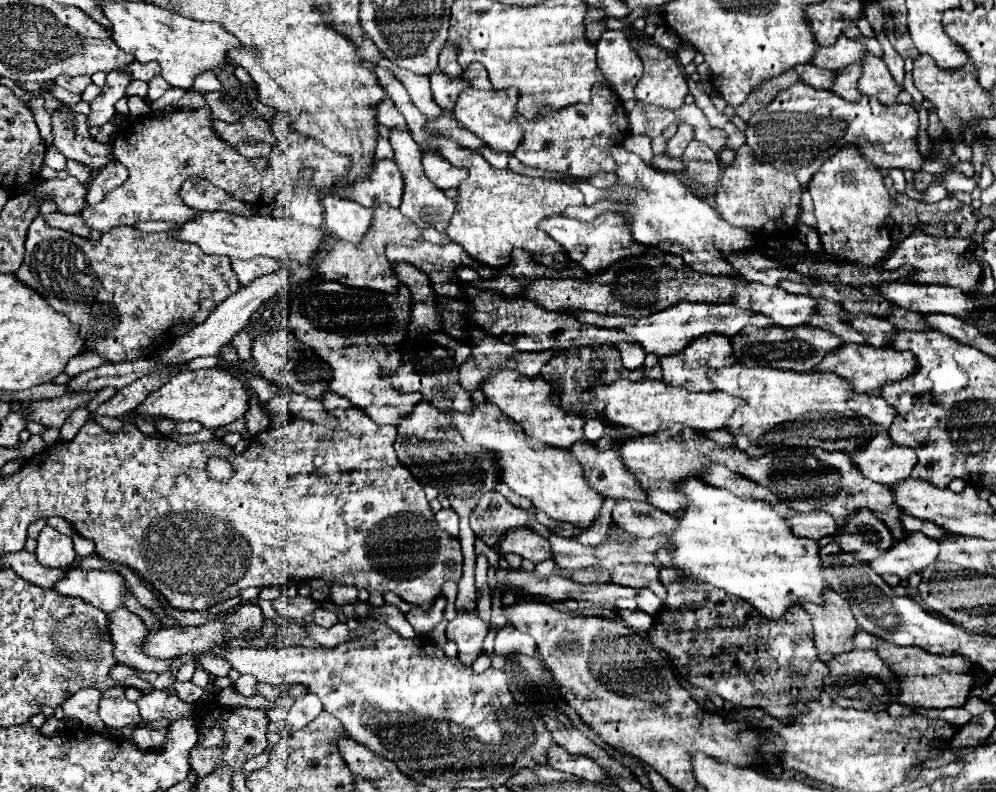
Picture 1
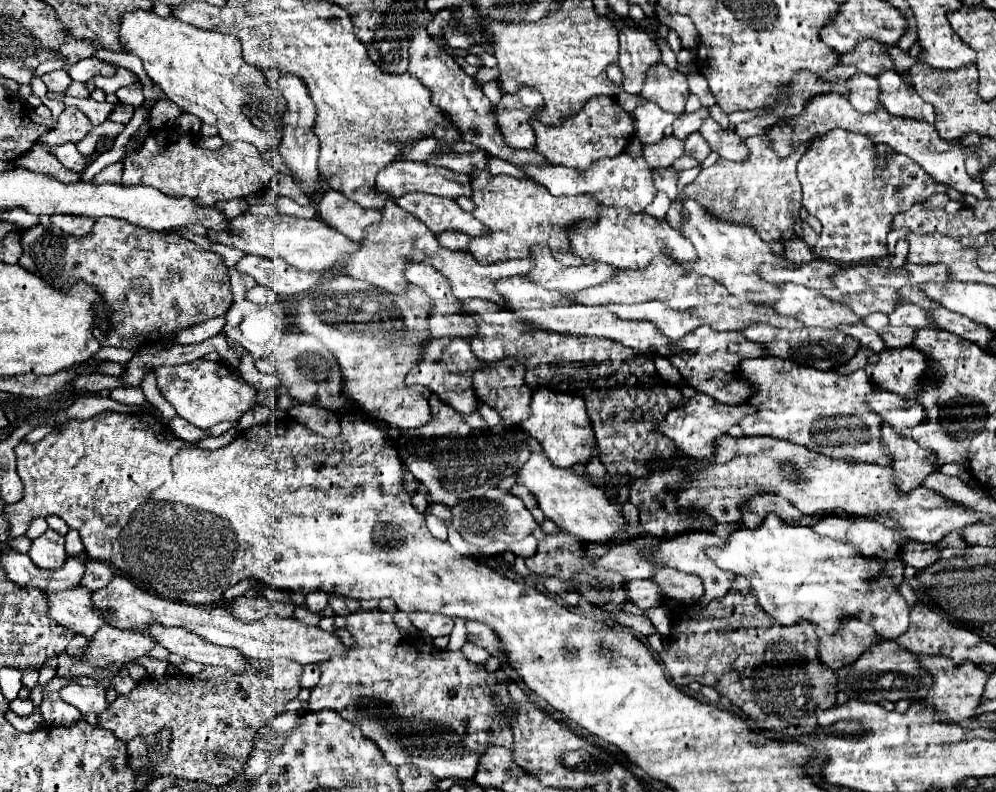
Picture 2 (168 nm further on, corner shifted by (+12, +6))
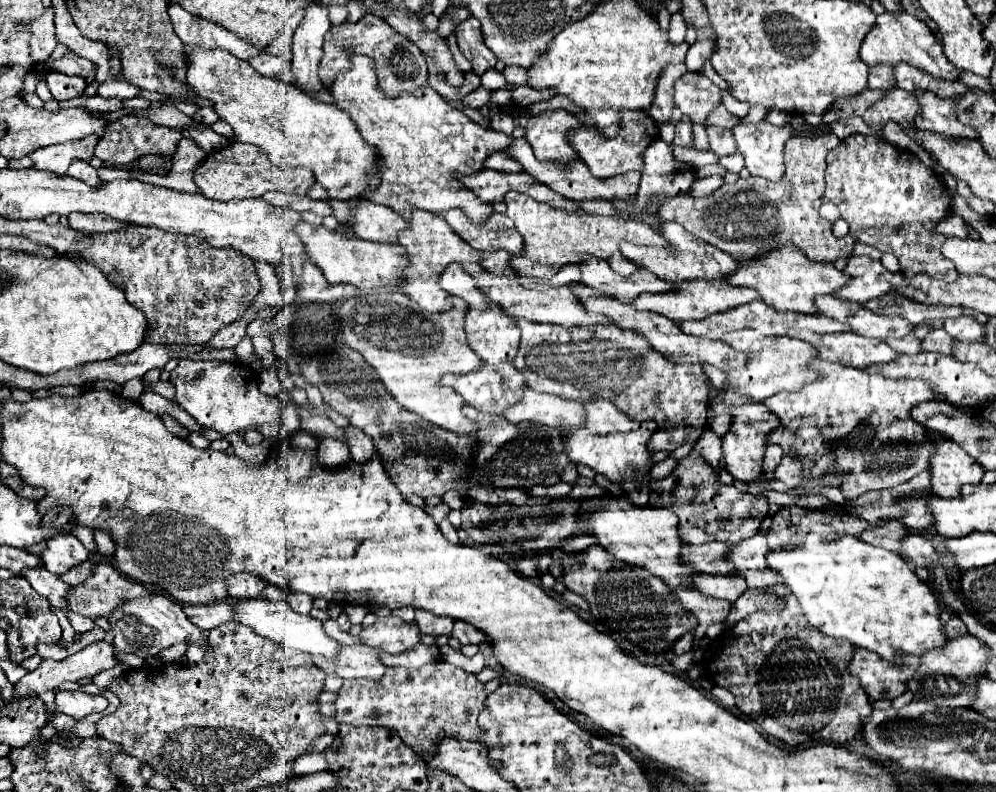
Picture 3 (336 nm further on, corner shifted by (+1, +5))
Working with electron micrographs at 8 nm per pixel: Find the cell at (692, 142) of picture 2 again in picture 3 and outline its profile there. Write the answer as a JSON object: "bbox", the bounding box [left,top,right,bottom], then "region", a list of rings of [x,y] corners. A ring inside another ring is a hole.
{"bbox":[707,127,735,155],"region":[[[707,127],[707,137],[709,137],[709,149],[715,155],[733,155],[735,153],[735,141],[731,139],[731,129],[721,129],[721,127]]]}

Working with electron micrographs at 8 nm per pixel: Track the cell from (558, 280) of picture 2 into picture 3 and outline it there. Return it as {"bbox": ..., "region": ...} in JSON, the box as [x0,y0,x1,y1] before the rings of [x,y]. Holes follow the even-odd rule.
{"bbox":[579,259,669,303],"region":[[[585,259],[579,263],[581,283],[591,289],[599,289],[617,301],[631,303],[639,293],[659,293],[667,291],[669,283],[649,273],[647,269],[639,269],[627,277],[613,273],[609,263],[603,259]]]}

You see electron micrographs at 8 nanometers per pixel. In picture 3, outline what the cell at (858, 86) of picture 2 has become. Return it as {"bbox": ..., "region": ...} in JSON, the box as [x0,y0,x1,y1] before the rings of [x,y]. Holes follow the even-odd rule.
{"bbox":[863,87,919,129],"region":[[[893,87],[889,91],[885,91],[885,97],[883,99],[879,99],[877,103],[873,103],[863,113],[863,121],[867,125],[871,125],[871,127],[881,129],[887,121],[913,123],[917,111],[919,111],[917,99],[909,91],[903,91],[899,87]]]}

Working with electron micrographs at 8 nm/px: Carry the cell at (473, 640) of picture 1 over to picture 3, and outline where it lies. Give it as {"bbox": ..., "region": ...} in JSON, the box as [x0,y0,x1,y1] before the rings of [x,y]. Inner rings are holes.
{"bbox":[415,611,455,637],"region":[[[417,611],[415,621],[417,621],[423,635],[433,635],[433,637],[449,635],[453,631],[453,623],[455,623],[455,619],[451,619],[451,617],[427,615],[427,611]]]}

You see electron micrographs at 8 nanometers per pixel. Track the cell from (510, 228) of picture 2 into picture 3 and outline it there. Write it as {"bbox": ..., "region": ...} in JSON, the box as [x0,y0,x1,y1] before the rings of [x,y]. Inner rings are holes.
{"bbox":[505,191,661,277],"region":[[[509,191],[505,195],[507,217],[513,219],[517,231],[523,235],[523,251],[521,255],[511,255],[509,263],[519,275],[527,277],[551,277],[561,265],[577,263],[585,257],[599,257],[609,259],[619,251],[619,239],[627,239],[639,245],[661,245],[657,231],[653,231],[643,221],[625,221],[619,217],[605,217],[605,215],[579,215],[567,213],[563,209],[555,209],[547,203],[537,203],[535,199]]]}

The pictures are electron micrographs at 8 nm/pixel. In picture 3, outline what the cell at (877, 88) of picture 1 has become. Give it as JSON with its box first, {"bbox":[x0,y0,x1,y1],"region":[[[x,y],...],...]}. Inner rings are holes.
{"bbox":[915,91,977,139],"region":[[[915,91],[915,97],[919,101],[919,117],[915,119],[917,127],[923,127],[927,131],[943,131],[943,135],[959,135],[969,139],[977,137],[975,131],[971,131],[971,127],[963,127],[957,121],[953,99],[943,99],[929,91]]]}

